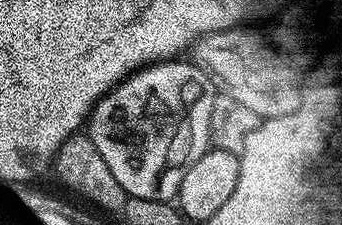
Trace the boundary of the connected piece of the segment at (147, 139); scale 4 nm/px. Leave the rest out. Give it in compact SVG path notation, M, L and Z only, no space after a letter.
M187 60L157 62L153 66L136 70L130 78L107 93L91 111L89 137L93 144L97 144L101 156L105 156L109 172L117 176L117 184L121 184L123 191L130 197L154 202L178 199L185 172L211 146L211 117L217 90L198 78L201 70L194 61L183 61Z

